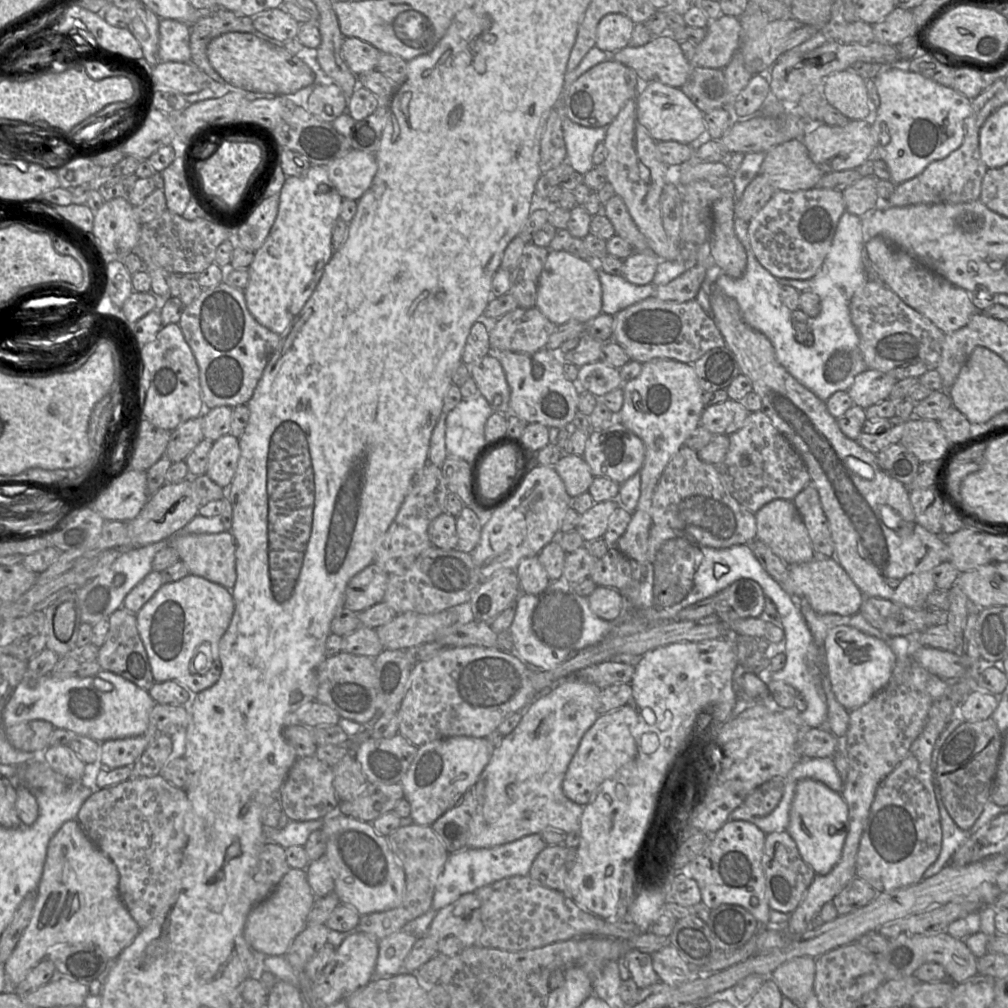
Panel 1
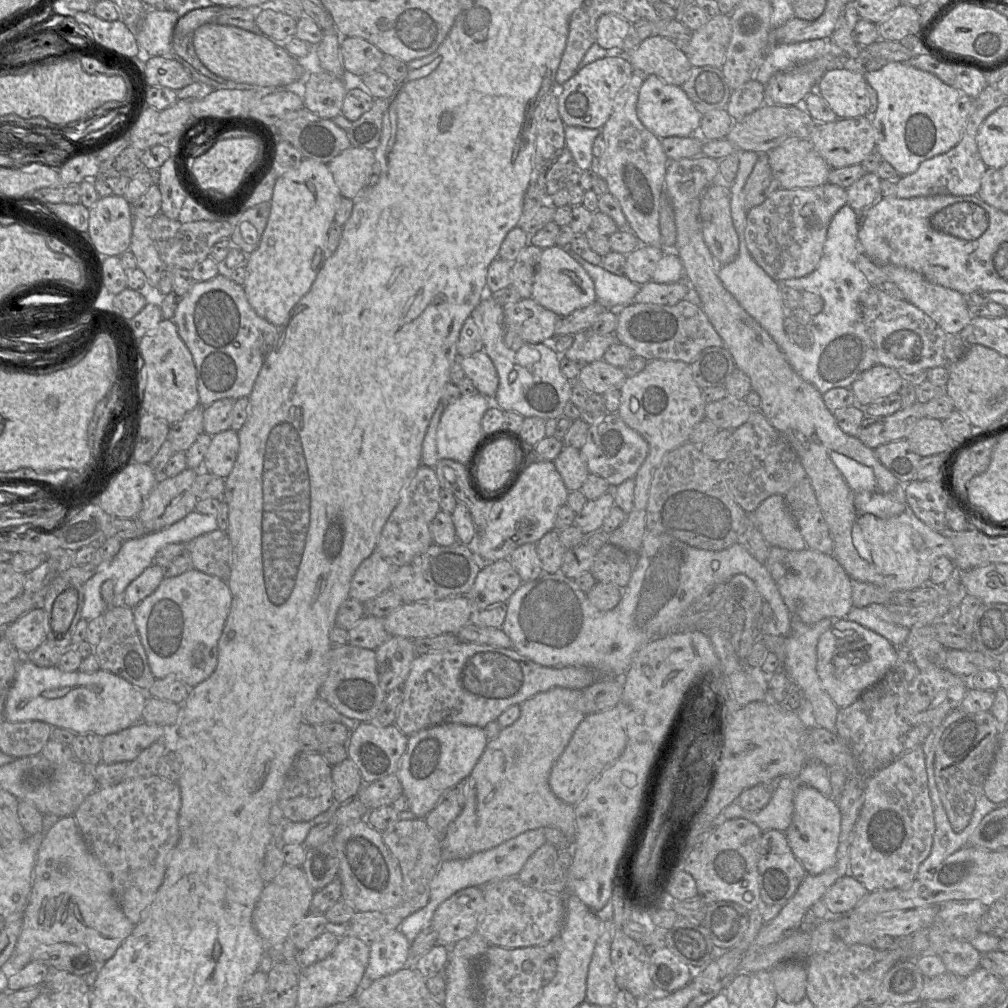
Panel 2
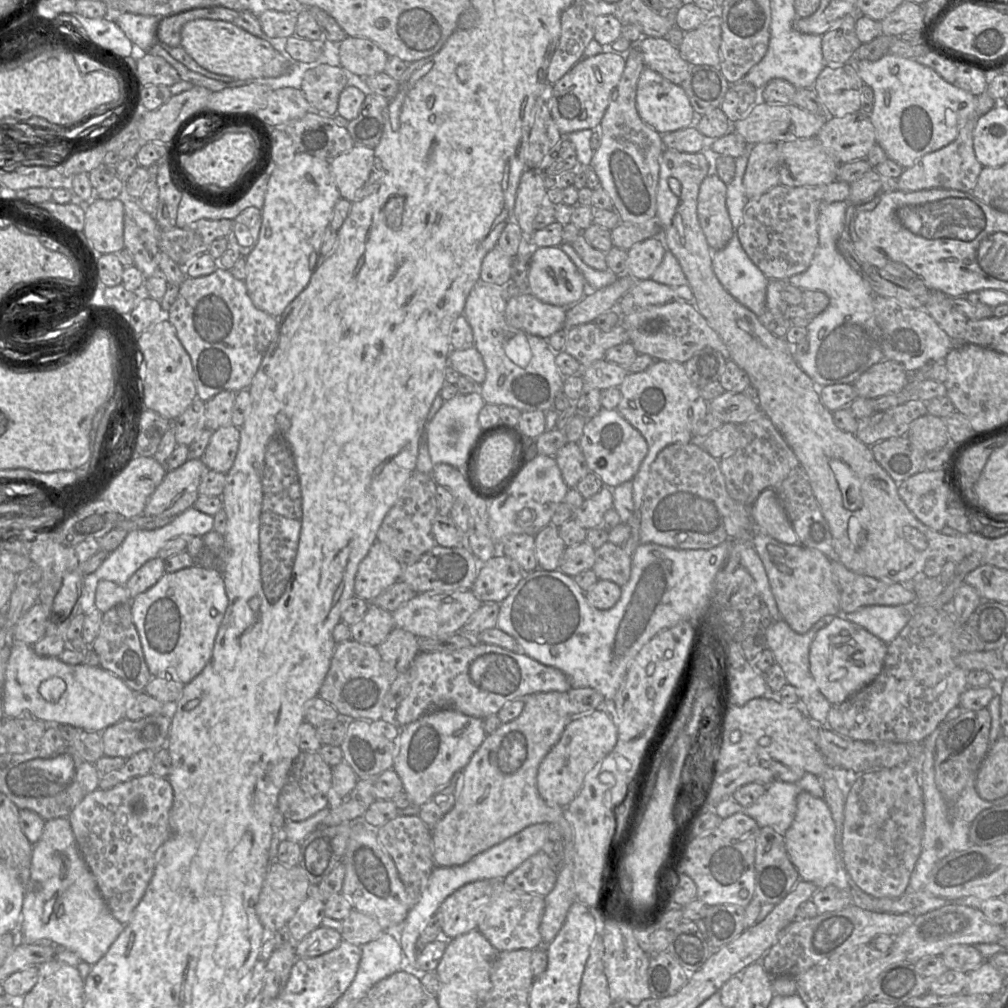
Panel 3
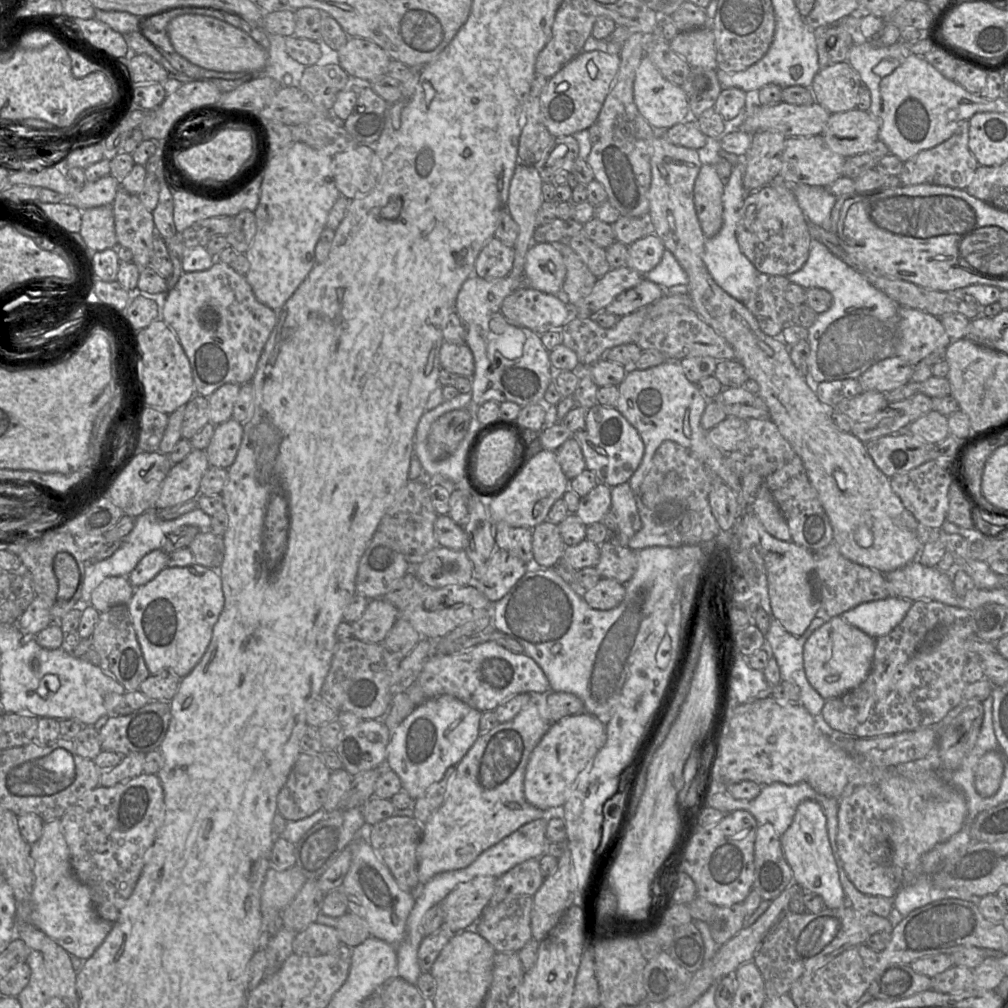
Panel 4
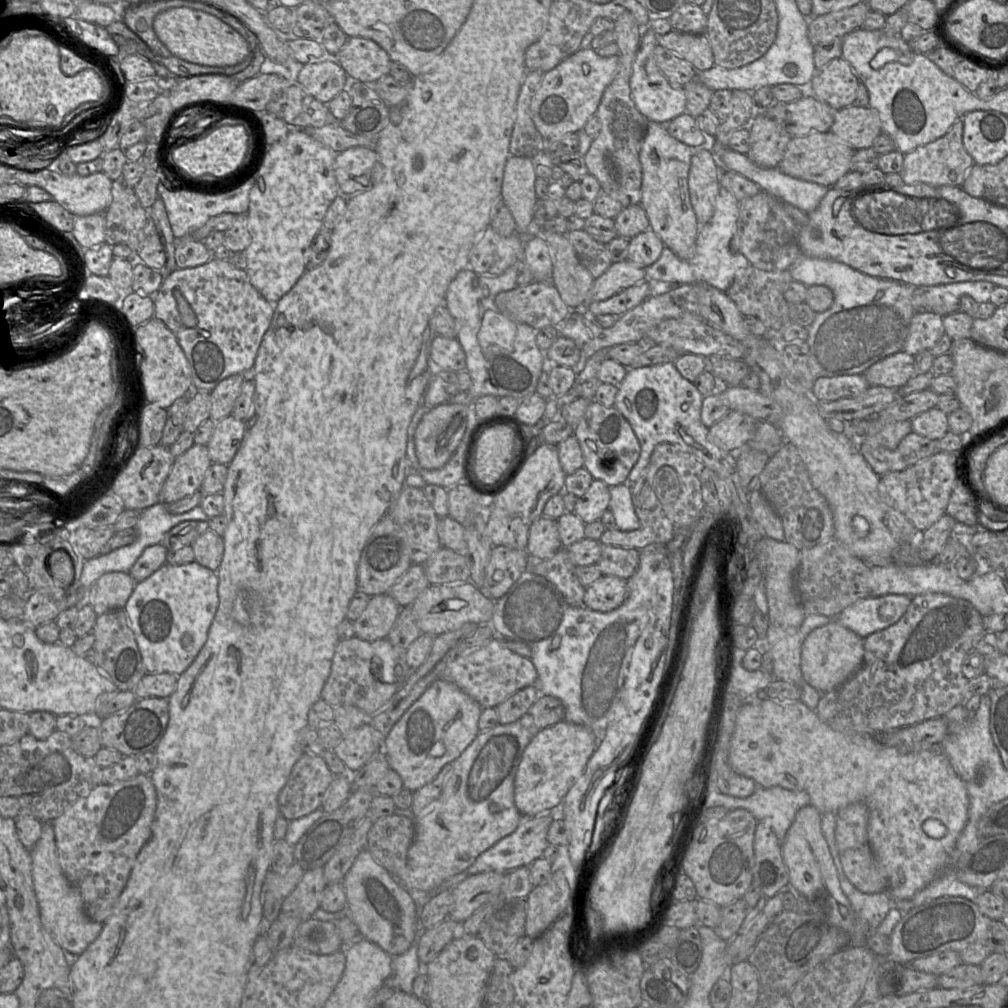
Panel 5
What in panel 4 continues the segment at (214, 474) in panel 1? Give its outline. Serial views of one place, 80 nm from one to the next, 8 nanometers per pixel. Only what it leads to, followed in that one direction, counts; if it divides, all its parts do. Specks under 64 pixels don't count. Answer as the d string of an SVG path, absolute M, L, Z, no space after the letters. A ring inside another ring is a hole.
M234 419L215 426L214 434L205 452L210 466L228 469L240 448L243 425Z

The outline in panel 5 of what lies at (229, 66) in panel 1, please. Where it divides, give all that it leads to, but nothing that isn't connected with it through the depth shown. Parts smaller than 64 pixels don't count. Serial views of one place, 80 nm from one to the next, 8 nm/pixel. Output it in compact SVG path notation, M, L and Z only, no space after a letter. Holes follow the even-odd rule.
M188 7L164 10L155 16L153 30L172 55L190 63L214 67L232 66L250 55L249 44L241 34L204 11Z

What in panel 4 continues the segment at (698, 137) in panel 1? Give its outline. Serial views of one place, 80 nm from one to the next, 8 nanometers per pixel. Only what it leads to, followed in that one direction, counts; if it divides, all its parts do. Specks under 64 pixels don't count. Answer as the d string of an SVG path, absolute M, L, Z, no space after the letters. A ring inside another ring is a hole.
M645 55L636 71L634 101L638 111L657 131L664 131L690 117L690 108L685 91L681 86L667 80Z

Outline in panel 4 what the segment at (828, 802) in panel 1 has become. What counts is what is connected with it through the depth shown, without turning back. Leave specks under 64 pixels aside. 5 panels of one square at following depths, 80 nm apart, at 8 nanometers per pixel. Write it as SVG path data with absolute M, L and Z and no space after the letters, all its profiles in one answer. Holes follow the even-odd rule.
M803 800L797 807L792 823L780 836L784 857L793 871L794 882L802 891L822 897L826 908L838 909L847 904L836 861L828 838L826 816L814 800Z

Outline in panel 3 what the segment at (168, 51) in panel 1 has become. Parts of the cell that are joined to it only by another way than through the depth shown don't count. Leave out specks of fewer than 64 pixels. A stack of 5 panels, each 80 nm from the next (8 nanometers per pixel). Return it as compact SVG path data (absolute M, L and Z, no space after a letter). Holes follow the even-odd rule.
M112 13L110 17L114 19L127 38L144 51L149 51L157 42L157 27L160 20L164 18L133 13Z

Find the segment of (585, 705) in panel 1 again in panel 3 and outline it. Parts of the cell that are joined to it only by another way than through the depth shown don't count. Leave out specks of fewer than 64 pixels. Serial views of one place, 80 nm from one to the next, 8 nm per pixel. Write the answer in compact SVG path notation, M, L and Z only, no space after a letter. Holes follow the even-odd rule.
M541 692L527 697L524 708L516 719L501 724L493 733L486 735L483 743L461 771L463 780L457 783L454 807L432 829L433 859L436 867L450 867L467 863L474 856L503 842L530 825L556 823L561 827L564 865L558 872L554 888L544 897L545 909L540 924L543 945L547 945L556 937L563 926L570 906L577 900L573 881L575 846L572 826L566 818L565 808L546 802L537 789L539 766L559 741L571 718L567 692Z

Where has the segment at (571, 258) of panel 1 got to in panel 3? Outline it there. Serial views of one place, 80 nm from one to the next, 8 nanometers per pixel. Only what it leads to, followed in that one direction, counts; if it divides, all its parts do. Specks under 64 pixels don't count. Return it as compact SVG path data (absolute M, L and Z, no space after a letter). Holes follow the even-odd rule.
M560 247L532 248L528 273L529 291L542 302L569 308L588 294L589 286L581 272Z

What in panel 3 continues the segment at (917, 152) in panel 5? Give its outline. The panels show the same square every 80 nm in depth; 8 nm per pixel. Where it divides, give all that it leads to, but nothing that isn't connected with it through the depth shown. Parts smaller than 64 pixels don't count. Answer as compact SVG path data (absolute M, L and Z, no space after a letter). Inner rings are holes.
M988 93L977 97L977 107L973 111L972 119L960 130L957 138L948 145L925 154L912 167L903 169L898 180L898 190L914 192L925 189L947 189L961 192L972 192L977 183L983 166L977 160L973 149L973 130L976 120L994 108L997 103Z

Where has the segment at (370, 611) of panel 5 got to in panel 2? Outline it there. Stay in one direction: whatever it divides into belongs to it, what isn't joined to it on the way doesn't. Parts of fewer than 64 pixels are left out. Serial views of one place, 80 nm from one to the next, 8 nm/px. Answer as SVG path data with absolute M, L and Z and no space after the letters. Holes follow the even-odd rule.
M365 615L355 626L348 630L349 644L375 650L388 639L384 619Z

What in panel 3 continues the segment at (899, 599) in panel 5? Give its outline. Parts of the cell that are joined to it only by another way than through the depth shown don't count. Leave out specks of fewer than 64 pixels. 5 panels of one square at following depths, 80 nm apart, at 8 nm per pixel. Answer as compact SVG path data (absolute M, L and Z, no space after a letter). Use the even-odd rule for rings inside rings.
M868 605L842 615L888 644L907 624L911 616L911 606Z

